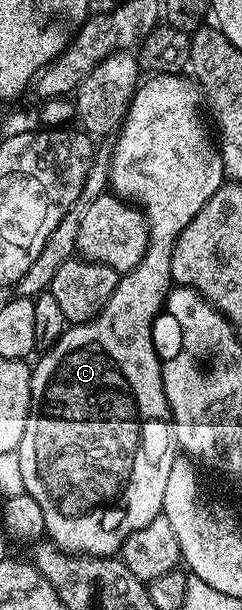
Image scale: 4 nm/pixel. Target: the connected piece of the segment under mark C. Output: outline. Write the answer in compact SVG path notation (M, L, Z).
M179 74L179 75L177 75L177 76L150 76L150 77L149 77L149 78L146 78L146 79L143 79L143 80L142 80L142 81L141 81L141 83L139 83L139 85L138 85L138 89L136 89L136 90L135 90L135 92L134 92L134 97L133 97L133 98L132 98L132 102L131 102L131 103L130 103L130 108L129 108L129 110L127 110L127 112L126 112L126 121L125 121L125 122L123 122L123 123L122 123L122 127L121 127L121 129L120 129L120 131L119 131L119 132L118 132L118 133L117 133L117 136L116 136L116 139L115 139L115 140L114 140L114 141L113 141L113 143L114 143L114 142L115 142L115 144L112 144L112 151L111 151L111 154L110 154L110 182L109 182L109 187L110 187L110 188L111 188L111 189L112 189L112 192L113 192L113 195L116 195L116 196L121 196L121 197L122 197L122 199L123 199L123 200L125 200L125 201L127 201L127 202L129 202L129 203L131 203L131 204L133 204L133 205L135 205L135 206L137 206L137 207L139 207L139 208L141 208L141 209L142 209L142 211L143 211L143 212L145 212L145 213L146 213L146 225L147 225L147 226L148 226L148 234L149 234L149 235L150 235L150 241L149 241L149 242L148 242L148 246L147 246L147 247L146 247L146 249L145 249L145 250L144 250L144 258L140 258L140 262L139 262L139 263L138 263L138 264L137 264L137 265L136 265L136 266L135 266L135 268L133 268L133 270L131 270L131 272L127 272L127 273L125 273L125 275L123 275L123 276L122 276L122 277L121 277L121 279L119 279L119 281L118 281L118 285L117 285L117 286L116 286L116 290L112 290L112 296L111 296L111 297L110 297L110 298L108 298L108 302L107 302L107 303L106 303L106 304L105 304L105 305L104 305L104 306L103 306L103 308L101 308L101 310L100 310L100 311L98 311L98 313L97 313L97 314L96 314L96 315L95 315L95 316L93 316L93 318L91 318L91 320L85 320L85 321L84 321L84 323L83 323L83 324L70 324L70 325L69 325L69 327L67 327L67 329L66 329L66 331L64 331L64 332L62 332L62 333L61 333L61 334L60 334L60 338L59 338L59 339L58 339L58 341L56 341L56 342L55 342L55 343L54 343L54 344L53 344L53 346L52 346L52 347L50 347L50 348L48 348L48 349L45 349L45 351L43 351L43 352L42 352L42 353L41 353L41 355L42 355L42 357L40 357L40 358L39 358L39 360L38 360L38 361L36 361L36 362L35 362L35 361L33 361L33 364L32 364L32 367L31 367L31 370L30 370L30 409L29 409L29 410L28 410L28 422L24 422L24 438L20 438L20 446L19 446L19 447L18 447L18 450L17 450L17 452L18 452L18 454L19 454L19 458L20 458L20 469L21 469L21 477L22 477L22 478L24 478L24 486L25 486L25 488L26 488L26 489L25 489L25 492L27 492L27 493L28 493L28 495L29 495L29 496L31 496L31 497L32 497L32 498L36 498L36 502L37 502L37 503L38 503L38 504L39 504L39 506L40 506L40 510L41 510L41 512L42 512L42 513L43 513L43 514L44 514L44 526L45 526L45 527L46 527L46 536L47 536L47 537L48 537L48 540L49 540L49 543L51 543L51 544L54 544L54 545L55 545L55 546L56 546L56 547L58 547L58 548L61 548L61 549L62 549L62 551L63 551L63 552L68 552L68 553L71 553L71 554L73 554L73 555L76 555L76 556L114 556L114 555L115 555L115 554L118 554L118 553L121 553L121 550L122 550L122 544L123 544L123 543L124 543L124 542L125 542L125 540L127 540L127 538L129 538L129 536L131 536L131 534L133 534L133 532L139 532L139 531L140 531L140 530L141 530L141 529L142 529L142 528L143 528L143 527L144 527L144 526L148 526L148 522L152 522L152 518L156 518L156 517L157 517L157 516L160 516L160 515L162 515L162 507L163 507L163 506L164 506L164 489L166 489L166 486L167 486L167 483L168 483L168 473L169 473L169 472L170 472L170 471L171 471L171 470L172 470L172 462L173 462L173 461L174 461L174 458L175 458L175 455L176 455L176 441L175 441L175 438L174 438L174 429L173 429L173 427L172 427L172 417L171 417L171 414L170 414L170 407L169 407L169 406L168 406L168 402L167 402L167 401L166 401L166 395L165 395L165 394L164 394L164 386L163 386L163 385L162 385L162 366L163 366L163 361L162 361L162 360L161 360L161 359L159 359L159 360L158 360L158 352L157 352L157 350L156 350L156 349L154 349L154 319L156 319L156 318L157 318L157 316L158 316L158 312L159 312L159 316L160 316L160 313L161 313L161 312L162 312L162 311L163 311L163 308L164 308L164 305L165 305L165 302L166 302L166 294L167 294L167 292L169 292L169 291L170 291L170 289L171 289L171 287L172 287L172 281L171 281L171 279L170 279L170 251L172 251L172 250L173 250L173 248L174 248L174 243L175 243L175 242L176 242L176 238L178 238L178 237L179 237L179 236L180 236L180 234L181 234L181 233L182 233L182 231L183 231L183 230L184 230L184 226L188 226L188 222L192 222L192 218L196 218L196 214L200 214L200 210L201 210L201 209L202 209L202 207L203 207L203 206L204 206L204 202L208 202L208 198L212 198L212 194L216 194L216 190L220 190L220 189L221 189L221 188L222 188L222 185L223 185L223 183L224 183L224 173L223 173L223 170L222 170L222 153L221 153L221 151L220 151L220 148L219 148L219 145L218 145L218 144L217 144L217 143L216 143L216 140L215 140L215 137L214 137L214 136L213 136L213 135L212 135L212 132L211 132L211 129L210 129L210 128L209 128L209 127L208 127L208 124L207 124L207 128L208 128L208 129L206 129L206 124L205 124L205 122L204 122L204 121L202 121L202 112L203 112L203 116L204 116L204 97L203 97L203 94L202 94L202 89L201 89L201 88L199 88L199 87L198 87L198 85L197 85L197 83L195 83L195 81L194 81L194 80L193 80L193 79L191 79L191 77L190 77L190 76L189 76L189 75L186 75L186 74Z

